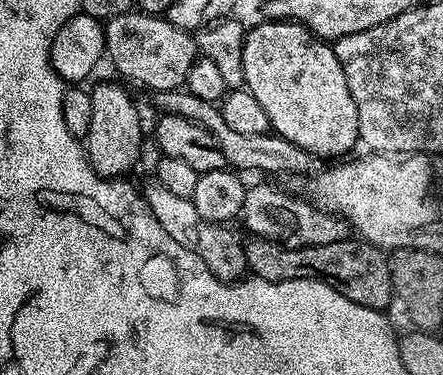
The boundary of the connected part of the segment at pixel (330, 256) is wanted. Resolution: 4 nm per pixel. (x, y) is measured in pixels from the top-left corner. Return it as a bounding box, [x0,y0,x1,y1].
[245,239,395,311]

